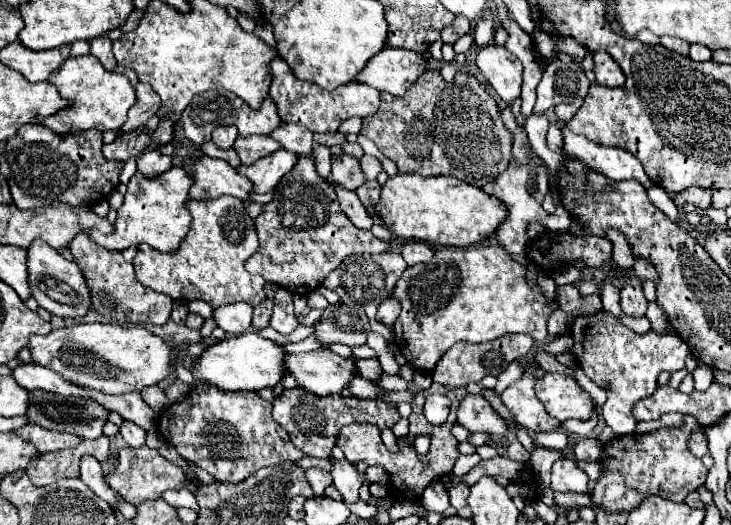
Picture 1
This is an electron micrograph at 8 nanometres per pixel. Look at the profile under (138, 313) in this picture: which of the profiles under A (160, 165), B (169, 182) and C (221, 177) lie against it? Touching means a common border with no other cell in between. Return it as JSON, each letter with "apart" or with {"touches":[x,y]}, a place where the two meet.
{"A":"apart","B":{"touches":[101,245]},"C":"apart"}

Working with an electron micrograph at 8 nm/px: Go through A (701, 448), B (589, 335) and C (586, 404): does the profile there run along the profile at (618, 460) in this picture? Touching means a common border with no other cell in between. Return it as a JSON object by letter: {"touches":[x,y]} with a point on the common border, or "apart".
{"A":{"touches":[689,448]},"B":{"touches":[624,433]},"C":"apart"}

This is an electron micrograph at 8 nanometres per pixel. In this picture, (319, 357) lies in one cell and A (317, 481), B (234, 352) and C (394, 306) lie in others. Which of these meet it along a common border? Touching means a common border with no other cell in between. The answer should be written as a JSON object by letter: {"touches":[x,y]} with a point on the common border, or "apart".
{"A":"apart","B":{"touches":[285,363]},"C":"apart"}

